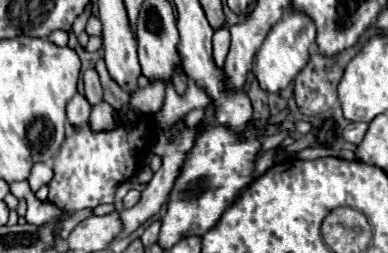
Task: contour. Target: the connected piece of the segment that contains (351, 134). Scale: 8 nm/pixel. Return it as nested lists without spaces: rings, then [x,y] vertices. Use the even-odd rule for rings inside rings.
[[[350,123],[346,129],[344,129],[344,139],[348,143],[354,143],[358,145],[362,139],[364,139],[364,133],[368,131],[368,123]]]

